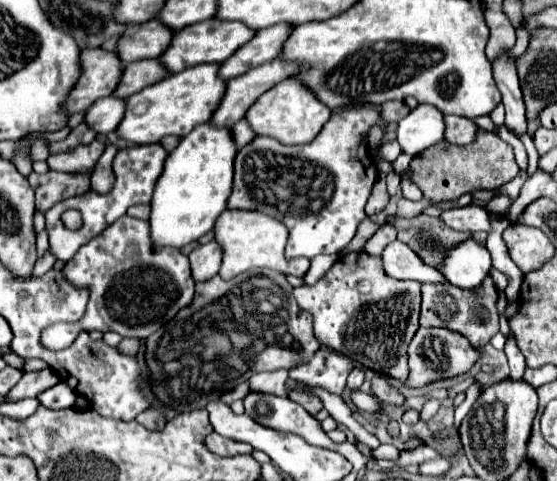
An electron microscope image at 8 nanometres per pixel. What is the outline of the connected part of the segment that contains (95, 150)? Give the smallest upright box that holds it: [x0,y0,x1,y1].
[47,139,105,173]

